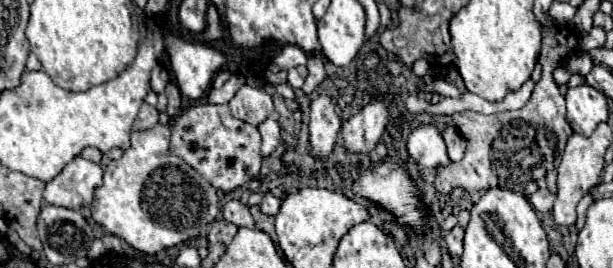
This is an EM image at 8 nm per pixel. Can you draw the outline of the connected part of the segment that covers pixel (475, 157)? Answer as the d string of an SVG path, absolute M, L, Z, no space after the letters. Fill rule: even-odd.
M560 24L556 30L542 28L542 52L540 52L540 64L542 64L542 78L536 82L536 88L520 110L508 110L498 114L478 114L472 110L464 110L458 114L452 114L452 120L460 134L466 138L466 154L460 162L454 162L446 168L452 184L462 186L466 192L480 192L490 186L500 186L514 190L518 194L530 196L538 188L548 188L552 194L556 194L556 174L558 164L564 152L564 146L568 138L572 136L572 128L568 126L564 114L556 114L552 120L544 120L538 112L538 104L544 98L550 98L558 110L566 112L564 96L558 90L558 84L554 82L552 72L558 66L566 66L570 54L578 50L580 36L574 26ZM470 174L470 180L468 180ZM470 184L470 190L468 190Z

